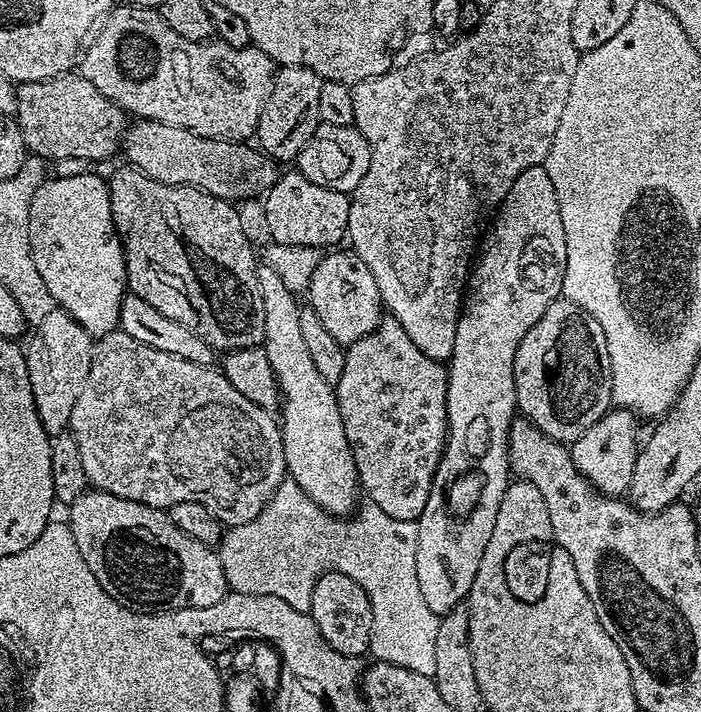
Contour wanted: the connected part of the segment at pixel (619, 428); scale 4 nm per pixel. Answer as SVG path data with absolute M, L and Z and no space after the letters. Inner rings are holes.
M619 406L613 407L604 413L602 418L598 418L598 422L594 422L594 426L590 426L583 432L577 440L571 441L570 451L572 453L572 461L576 469L579 470L581 476L597 488L605 496L623 497L632 486L632 471L636 465L636 455L638 451L638 440L636 444L636 420L627 408Z

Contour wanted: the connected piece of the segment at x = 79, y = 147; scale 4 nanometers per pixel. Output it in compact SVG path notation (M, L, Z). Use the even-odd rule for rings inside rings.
M65 74L38 82L23 81L16 88L14 119L22 130L25 149L48 162L51 160L104 160L107 156L115 154L116 147L118 149L121 147L126 133L124 109L118 107L110 98L106 98L106 94L99 92L88 79L79 74Z

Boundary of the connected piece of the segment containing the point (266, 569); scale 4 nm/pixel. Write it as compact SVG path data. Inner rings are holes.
M284 478L277 486L272 501L253 520L223 533L218 551L229 589L244 594L282 598L282 602L290 602L294 610L311 613L312 595L318 578L326 572L344 572L366 590L370 602L376 600L372 620L388 624L388 644L376 644L374 651L380 652L380 662L393 663L394 666L408 664L407 670L416 668L415 673L434 677L434 642L438 642L440 617L434 615L430 606L426 606L426 598L422 598L422 590L418 590L416 521L390 518L386 510L371 502L361 503L355 516L356 520L331 516L321 510L295 481Z

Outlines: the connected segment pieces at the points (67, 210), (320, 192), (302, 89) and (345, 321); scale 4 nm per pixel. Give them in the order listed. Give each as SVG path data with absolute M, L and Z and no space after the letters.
M82 172L79 176L60 176L57 180L45 179L30 202L28 228L29 248L34 263L57 305L83 328L89 329L93 337L99 338L117 331L118 310L126 295L128 271L124 261L124 245L112 217L108 180L92 172Z
M299 170L285 171L263 197L268 223L266 231L278 244L331 249L347 237L351 206L349 197L347 192L330 190L310 182Z
M285 65L277 71L271 93L260 111L255 135L259 149L272 160L283 164L299 159L319 124L318 97L322 84L321 77L308 67Z
M332 250L321 255L318 266L306 289L307 303L322 318L322 326L342 345L358 342L370 334L382 319L382 301L374 274L362 262L362 258L351 250Z

